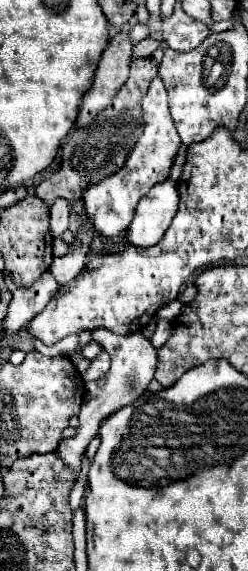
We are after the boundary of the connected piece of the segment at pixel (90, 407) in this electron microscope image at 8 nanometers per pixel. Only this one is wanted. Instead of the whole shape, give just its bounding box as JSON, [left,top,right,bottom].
[55,329,159,477]

